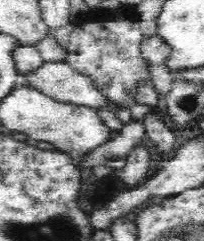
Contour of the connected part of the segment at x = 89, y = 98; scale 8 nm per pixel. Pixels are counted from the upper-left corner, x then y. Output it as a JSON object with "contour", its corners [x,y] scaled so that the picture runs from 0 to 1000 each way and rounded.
{"contour":[[[216,253],[216,261],[176,290],[172,307],[142,311],[137,324],[98,315],[93,328],[108,349],[176,365],[265,419],[363,432],[382,444],[436,444],[475,465],[490,456],[525,461],[525,469],[544,469],[554,485],[613,515],[647,502],[642,469],[627,448],[574,436],[534,415],[529,398],[515,398],[510,382],[495,382],[490,365],[475,365],[475,353],[431,315],[377,299],[373,286],[324,253]]]}

